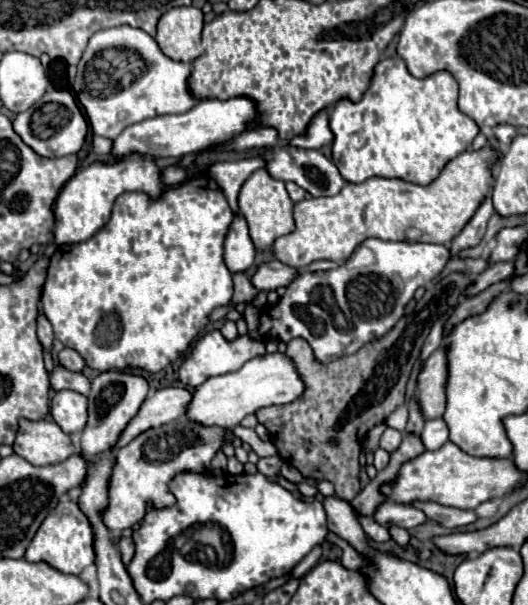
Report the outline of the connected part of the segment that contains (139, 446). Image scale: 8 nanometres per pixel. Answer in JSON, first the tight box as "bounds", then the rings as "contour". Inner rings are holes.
{"bounds":[103,419,241,531],"contour":[[[179,419],[177,423],[165,423],[161,427],[147,429],[117,451],[117,463],[111,473],[109,487],[109,509],[103,513],[103,521],[111,531],[123,531],[143,521],[149,503],[157,505],[159,509],[171,507],[175,503],[175,497],[169,491],[171,479],[179,473],[209,471],[211,459],[227,443],[233,447],[241,445],[241,439],[237,439],[229,427],[207,427],[189,419]]]}

